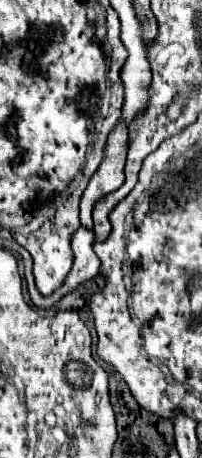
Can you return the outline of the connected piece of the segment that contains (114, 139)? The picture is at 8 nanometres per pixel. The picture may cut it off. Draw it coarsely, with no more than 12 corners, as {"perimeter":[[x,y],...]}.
{"perimeter":[[128,131],[108,135],[104,159],[80,201],[80,221],[92,227],[96,201],[124,183]]}

